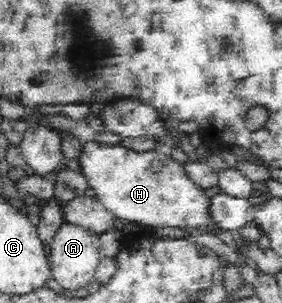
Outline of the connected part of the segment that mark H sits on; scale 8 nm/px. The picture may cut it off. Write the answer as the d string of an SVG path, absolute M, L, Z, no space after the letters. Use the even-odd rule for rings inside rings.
M95 140L83 144L83 157L79 160L80 170L87 183L89 189L93 189L97 200L113 213L117 219L129 221L142 227L155 226L155 228L183 228L183 230L193 230L195 234L202 232L203 234L219 234L217 223L211 219L211 201L205 194L205 189L189 175L183 164L174 160L168 151L151 149L143 152L133 152L128 148L116 145L100 144Z

